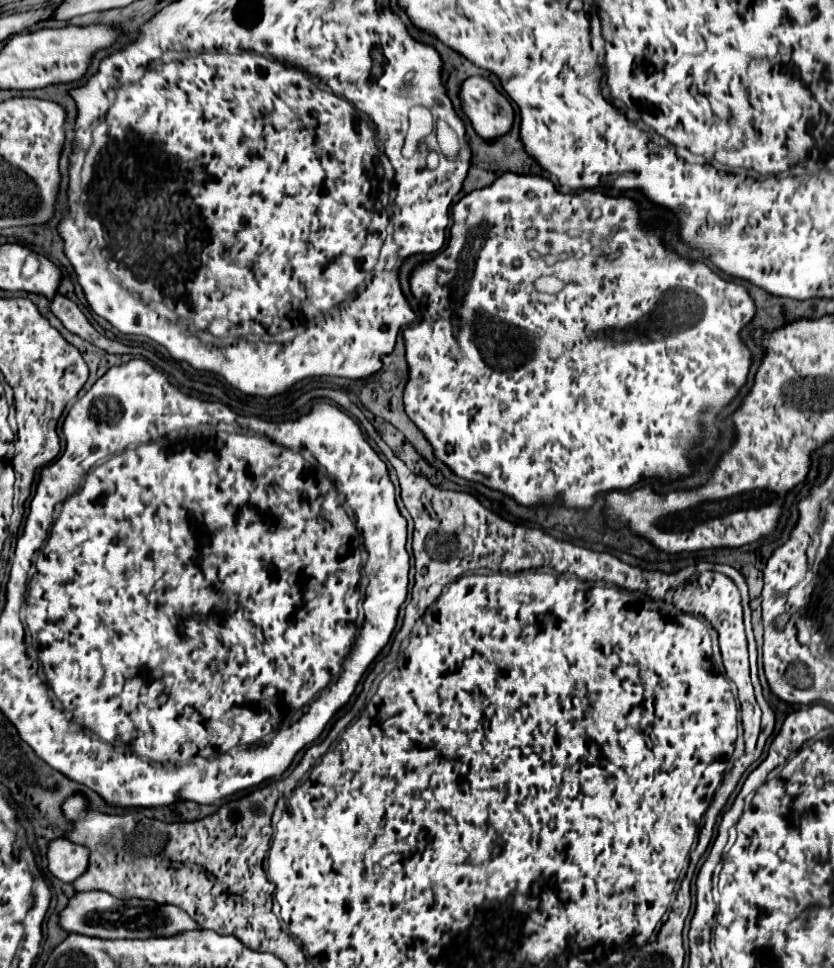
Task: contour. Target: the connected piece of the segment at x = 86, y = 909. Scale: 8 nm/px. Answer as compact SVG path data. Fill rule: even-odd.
M78 892L66 910L60 912L60 924L68 932L96 936L96 938L162 938L176 936L190 930L202 930L182 908L160 906L152 900L120 900L106 892Z

